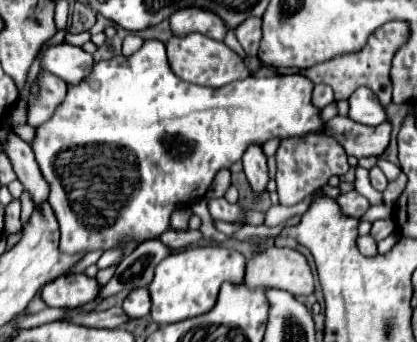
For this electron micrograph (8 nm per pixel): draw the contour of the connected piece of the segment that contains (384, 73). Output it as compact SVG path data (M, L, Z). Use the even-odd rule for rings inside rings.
M390 21L386 25L382 25L380 29L376 29L376 33L372 33L372 37L368 39L366 47L362 51L356 51L356 53L348 53L348 55L340 55L340 57L334 57L332 61L326 61L326 63L320 63L320 65L314 65L306 71L302 71L306 77L310 77L314 83L324 83L324 85L330 85L334 89L334 95L336 95L336 101L340 99L348 99L358 87L366 85L370 87L380 103L384 107L388 107L392 103L392 81L390 81L390 67L392 67L392 55L396 53L396 49L390 47L390 37L388 37L388 31L390 31Z

